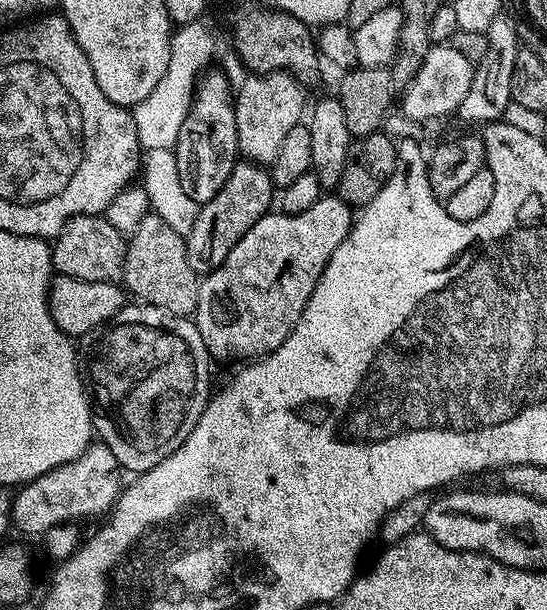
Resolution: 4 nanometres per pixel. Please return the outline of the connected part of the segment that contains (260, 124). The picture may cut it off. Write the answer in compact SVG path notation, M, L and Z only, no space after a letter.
M284 71L249 75L246 78L241 90L236 90L233 107L237 147L242 158L262 167L269 167L272 166L275 155L279 155L279 147L287 136L287 131L302 124L303 114L306 112L305 93L301 90L304 88L292 73Z

